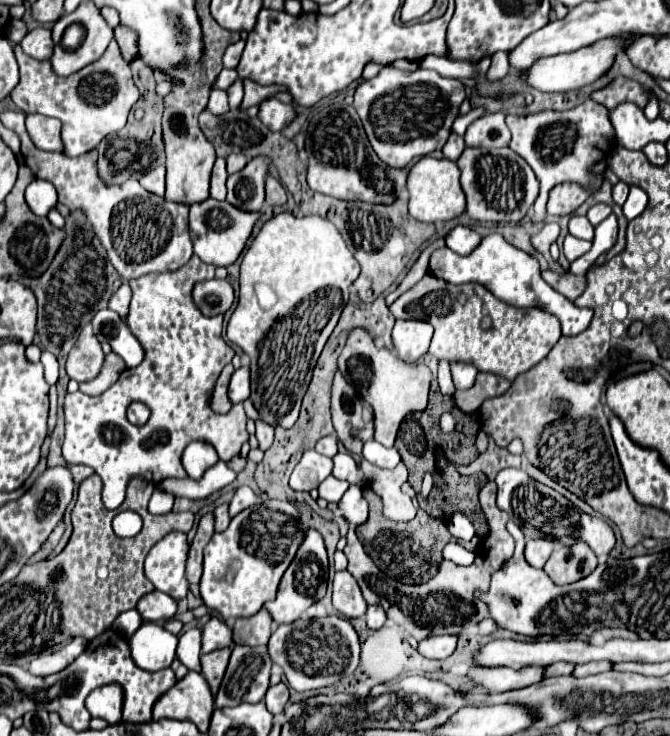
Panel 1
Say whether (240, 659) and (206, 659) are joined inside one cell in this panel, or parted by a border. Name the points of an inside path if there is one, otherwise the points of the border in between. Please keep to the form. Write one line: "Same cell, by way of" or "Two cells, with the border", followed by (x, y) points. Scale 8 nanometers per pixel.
Two cells, with the border (214, 695), (217, 695), (217, 692), (219, 691), (219, 686), (221, 685), (223, 676), (225, 675), (230, 660), (232, 647)

